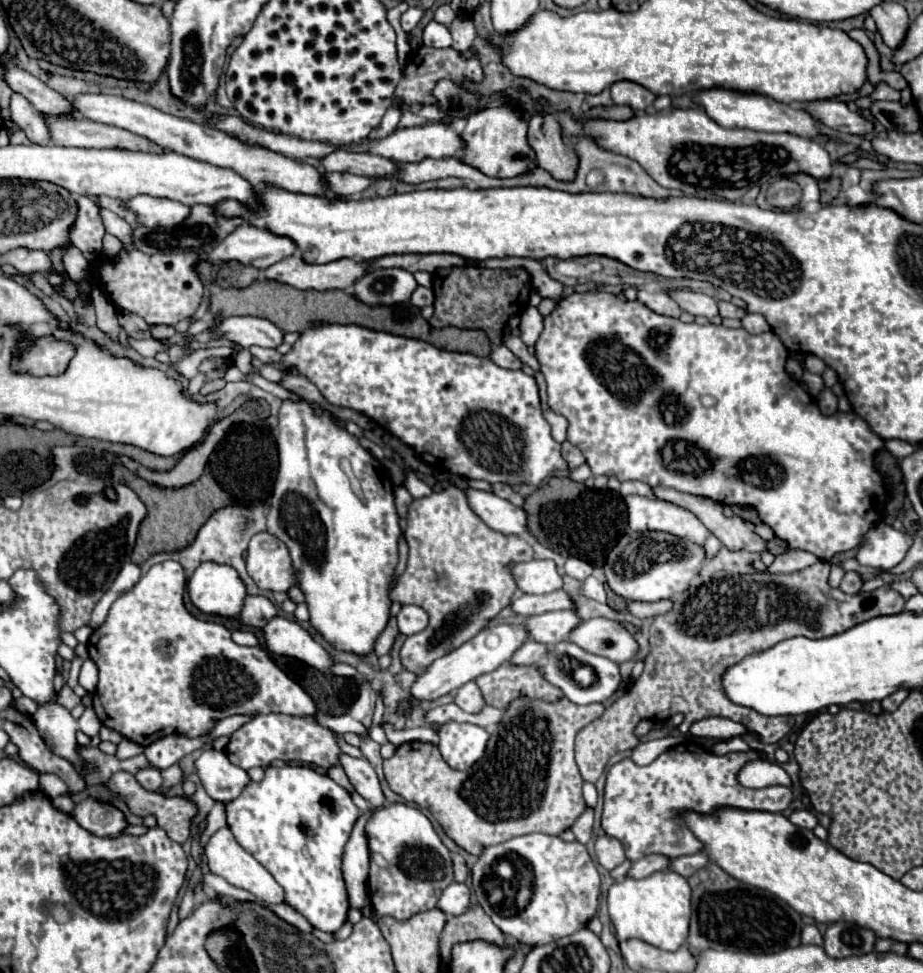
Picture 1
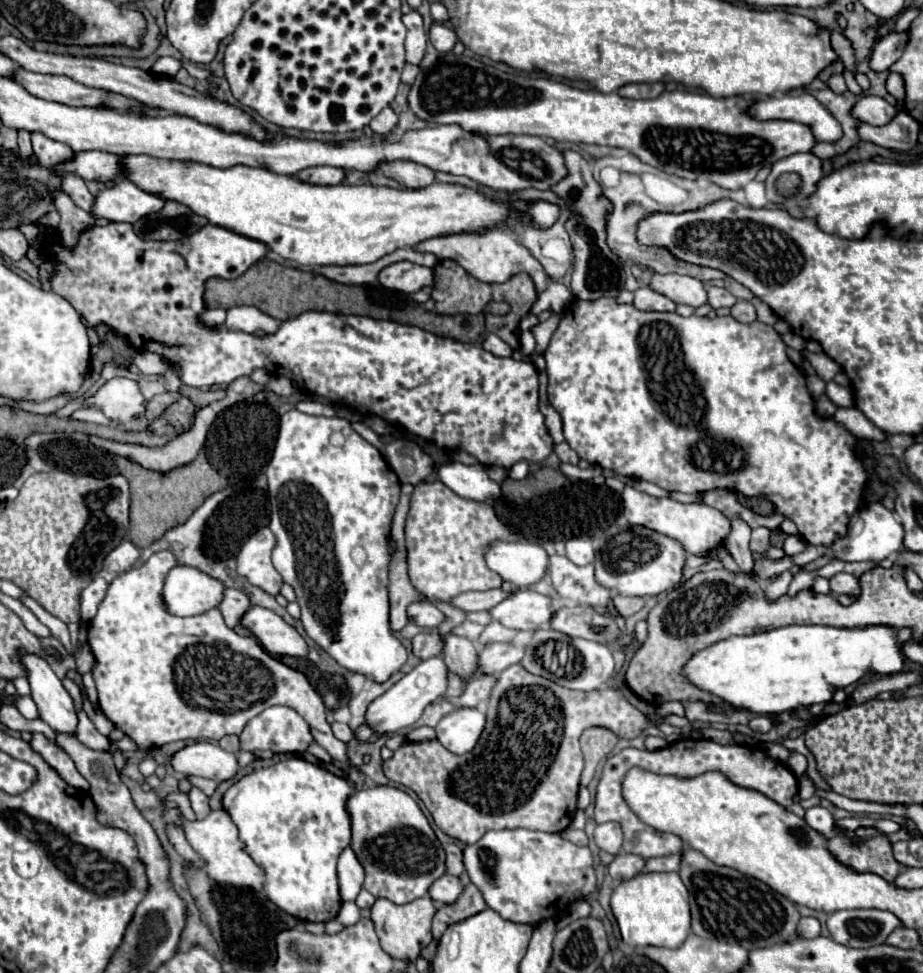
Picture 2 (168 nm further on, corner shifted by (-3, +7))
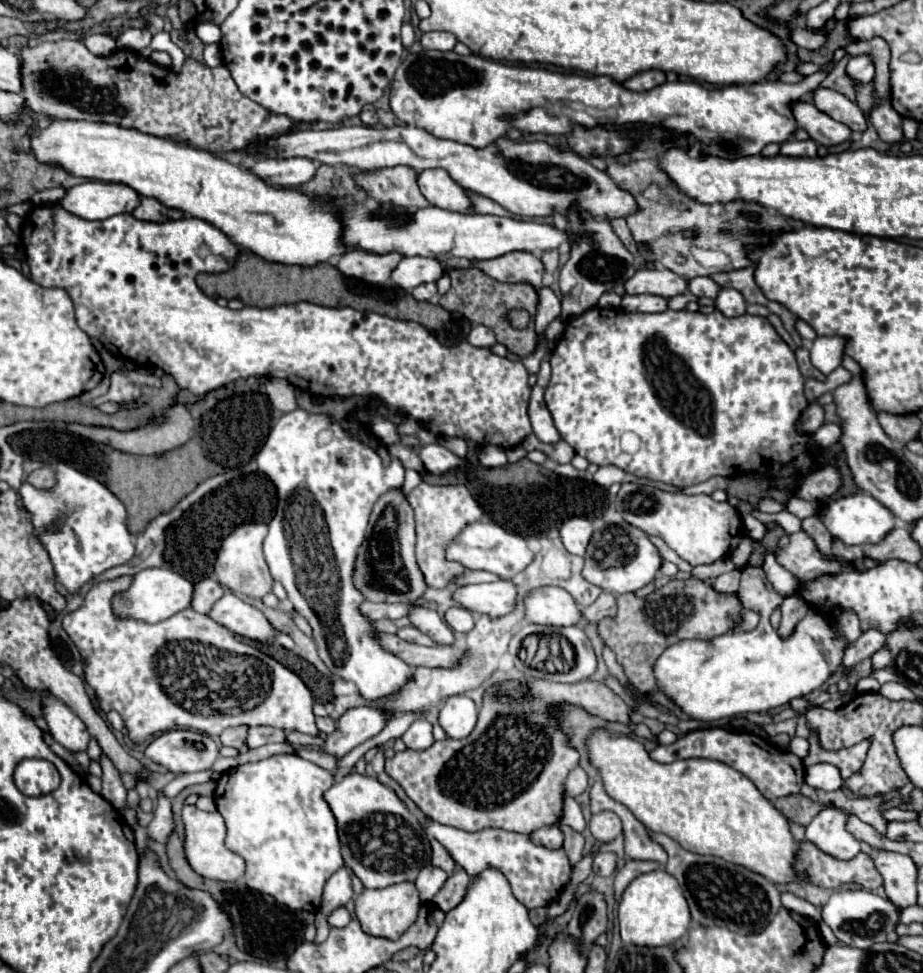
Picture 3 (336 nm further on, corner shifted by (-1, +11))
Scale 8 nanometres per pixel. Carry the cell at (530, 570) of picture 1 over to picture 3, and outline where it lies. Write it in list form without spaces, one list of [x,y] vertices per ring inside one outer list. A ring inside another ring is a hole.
[[[474,522],[466,526],[464,532],[456,536],[456,540],[448,546],[446,558],[464,564],[468,570],[486,570],[498,574],[500,578],[510,580],[534,560],[534,552],[528,548],[522,536],[506,532],[496,522]]]

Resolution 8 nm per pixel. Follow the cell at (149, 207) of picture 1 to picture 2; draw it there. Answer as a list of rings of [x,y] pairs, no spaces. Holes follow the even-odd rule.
[[[118,180],[114,186],[104,188],[94,196],[90,216],[96,220],[106,218],[112,222],[134,224],[136,220],[160,210],[160,206],[164,206],[164,200],[156,194],[148,194],[128,180]]]

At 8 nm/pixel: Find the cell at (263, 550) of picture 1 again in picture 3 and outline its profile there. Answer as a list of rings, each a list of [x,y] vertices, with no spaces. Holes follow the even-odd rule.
[[[242,524],[230,536],[224,538],[224,542],[218,550],[214,572],[218,576],[218,582],[226,590],[236,590],[250,598],[264,598],[272,590],[274,580],[272,580],[272,574],[262,556],[262,542],[264,542],[266,534],[268,534],[266,524]]]

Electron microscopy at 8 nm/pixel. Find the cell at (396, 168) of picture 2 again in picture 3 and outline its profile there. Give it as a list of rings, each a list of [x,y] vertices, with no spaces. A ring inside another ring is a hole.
[[[444,170],[418,172],[418,188],[430,206],[438,206],[452,212],[470,212],[470,200],[460,184],[456,184]]]

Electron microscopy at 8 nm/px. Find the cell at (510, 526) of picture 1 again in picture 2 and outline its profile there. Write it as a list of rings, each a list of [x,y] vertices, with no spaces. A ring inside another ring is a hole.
[[[446,462],[438,468],[438,480],[462,498],[478,502],[494,500],[496,494],[500,494],[500,486],[488,478],[486,468],[482,464],[466,466],[460,462]]]

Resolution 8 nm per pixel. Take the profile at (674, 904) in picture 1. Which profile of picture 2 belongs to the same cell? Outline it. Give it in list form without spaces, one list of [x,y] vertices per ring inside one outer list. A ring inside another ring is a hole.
[[[652,872],[638,874],[624,880],[612,894],[612,912],[618,920],[622,942],[632,948],[664,946],[676,948],[690,934],[690,908],[688,890],[676,872]]]

